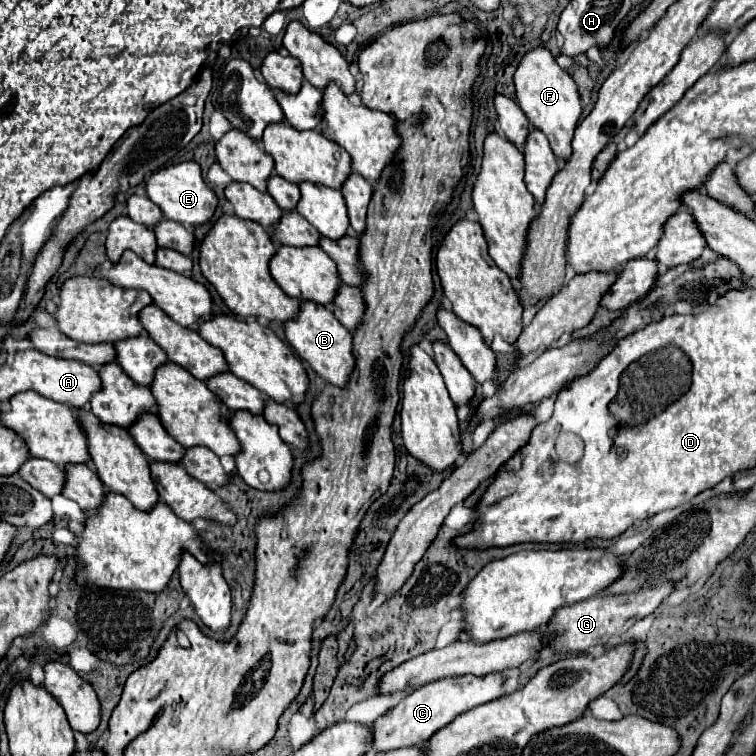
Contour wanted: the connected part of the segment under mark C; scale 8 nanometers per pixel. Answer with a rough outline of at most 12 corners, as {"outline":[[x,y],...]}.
{"outline":[[501,673],[445,677],[375,721],[373,749],[419,745],[505,695]]}

